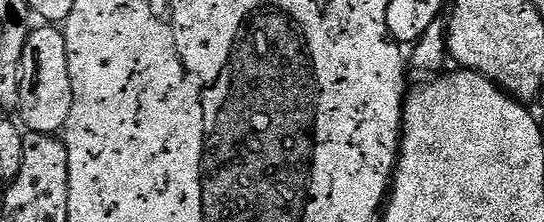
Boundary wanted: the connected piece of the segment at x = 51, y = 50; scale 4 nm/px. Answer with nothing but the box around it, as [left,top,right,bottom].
[16,25,74,135]

